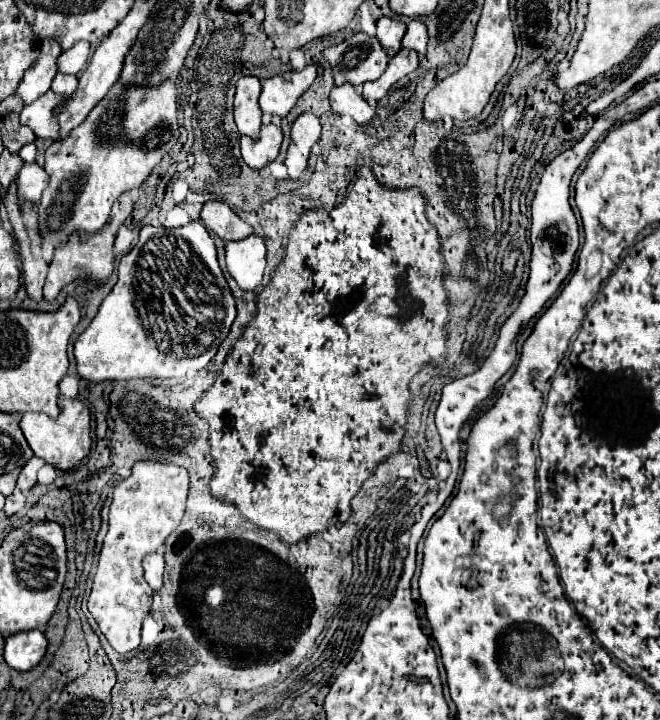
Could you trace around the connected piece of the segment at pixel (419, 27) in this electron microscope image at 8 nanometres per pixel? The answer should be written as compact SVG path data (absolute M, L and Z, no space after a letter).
M412 20L408 24L408 30L406 30L406 36L402 40L402 46L404 48L410 48L410 50L416 50L420 56L426 54L426 42L428 42L428 34L426 34L426 26L420 22L420 20Z

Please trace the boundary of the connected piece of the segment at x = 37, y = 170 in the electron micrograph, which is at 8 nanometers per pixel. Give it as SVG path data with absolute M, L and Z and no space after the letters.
M36 162L26 164L18 176L18 204L24 204L24 202L38 204L44 188L48 188L46 170Z

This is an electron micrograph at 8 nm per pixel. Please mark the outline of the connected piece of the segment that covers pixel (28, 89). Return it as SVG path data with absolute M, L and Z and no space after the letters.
M56 40L42 42L40 56L28 68L28 72L24 74L24 80L20 82L20 86L16 88L16 94L14 94L22 100L22 104L30 104L32 100L36 100L38 96L42 96L44 92L50 90L50 82L58 72L56 58L60 56L60 52L62 52L62 48Z

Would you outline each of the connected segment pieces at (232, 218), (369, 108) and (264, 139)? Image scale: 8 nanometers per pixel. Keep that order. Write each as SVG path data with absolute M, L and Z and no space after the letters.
M206 202L200 214L202 224L224 242L244 240L252 234L252 226L242 222L224 202Z
M352 84L334 86L330 92L330 104L332 104L332 112L340 116L348 114L358 124L368 124L376 114L374 106L368 104L364 96L358 92L358 88L354 88Z
M268 124L262 126L260 138L242 136L242 158L250 168L264 168L272 160L276 160L282 144L282 128Z

